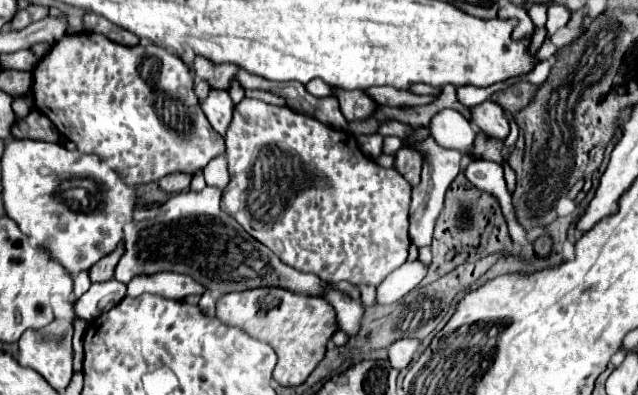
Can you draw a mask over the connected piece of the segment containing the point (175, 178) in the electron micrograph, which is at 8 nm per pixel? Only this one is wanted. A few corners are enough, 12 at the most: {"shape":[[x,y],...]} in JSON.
{"shape":[[174,173],[160,181],[168,193],[178,193],[190,187],[190,173]]}

